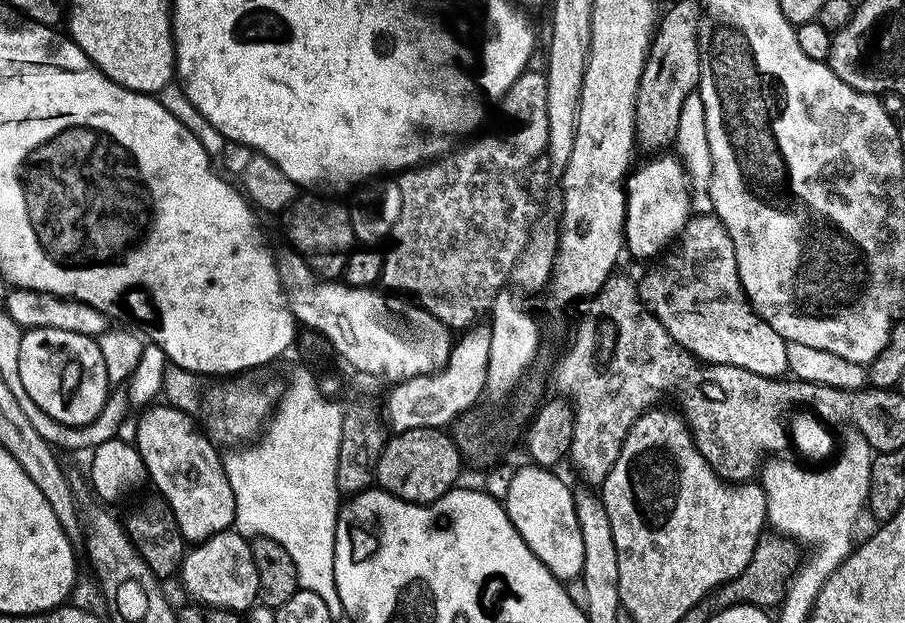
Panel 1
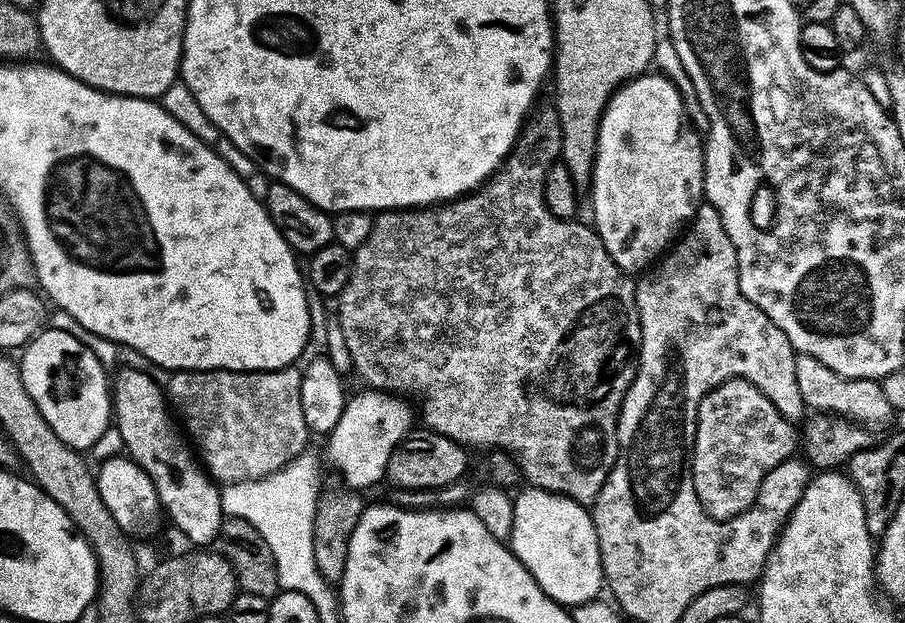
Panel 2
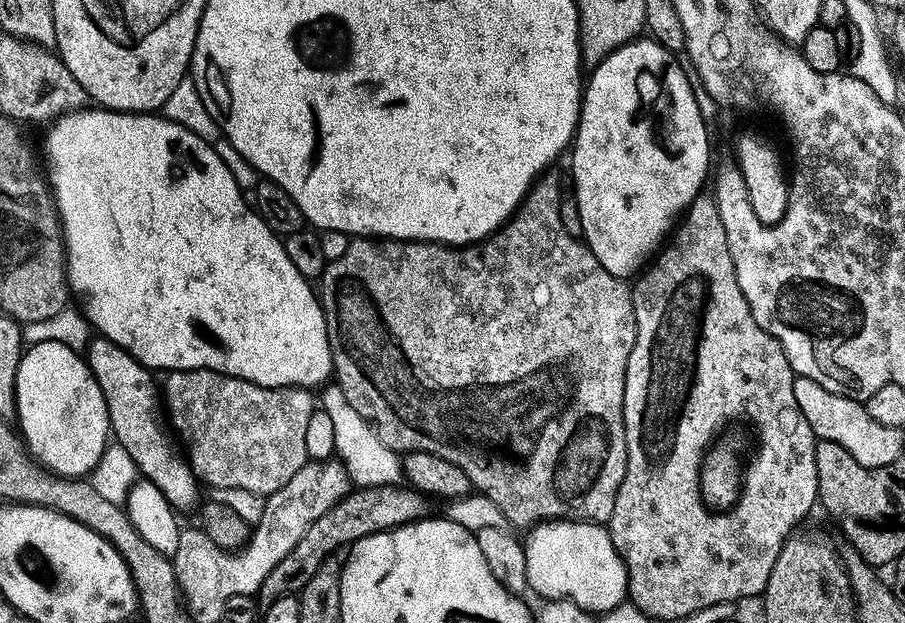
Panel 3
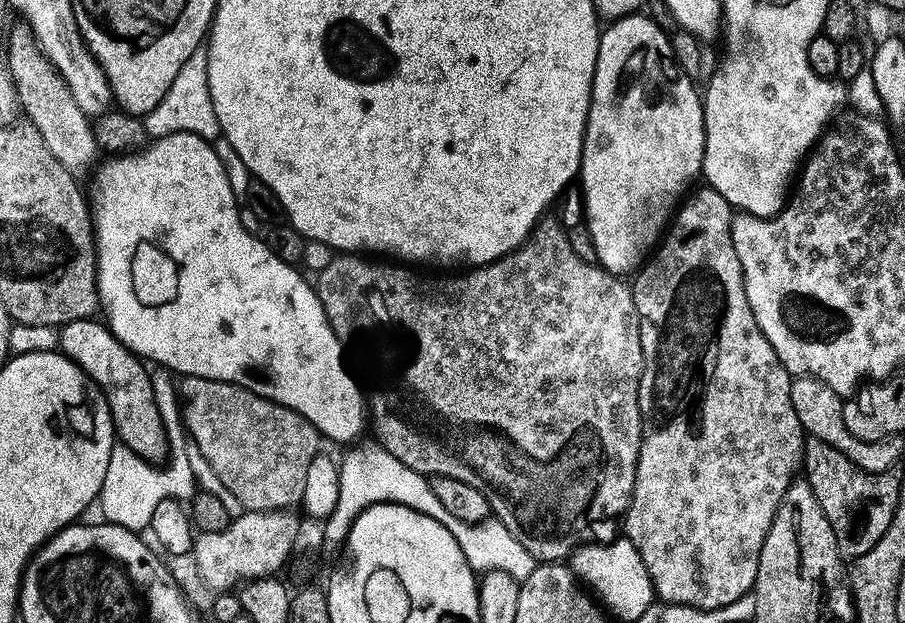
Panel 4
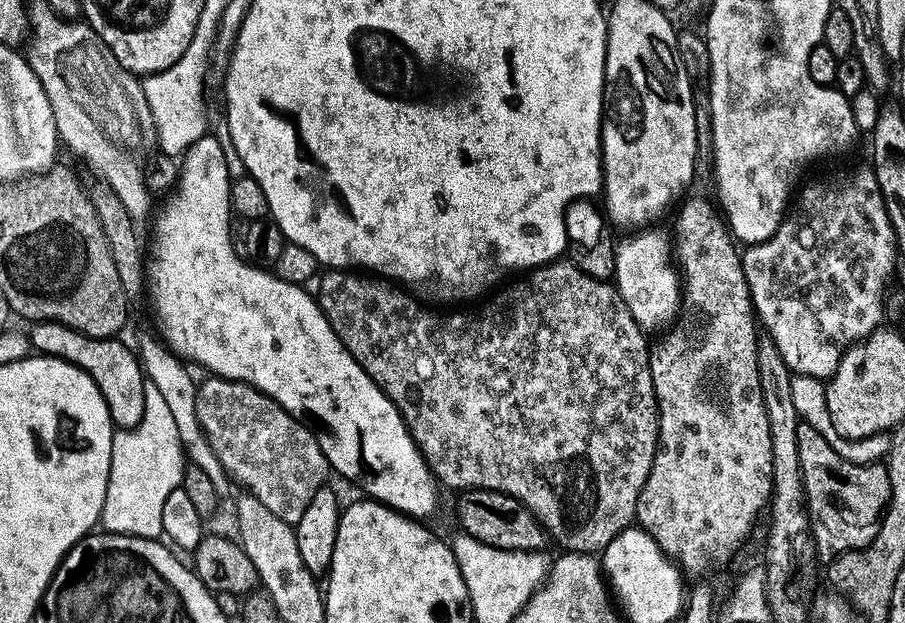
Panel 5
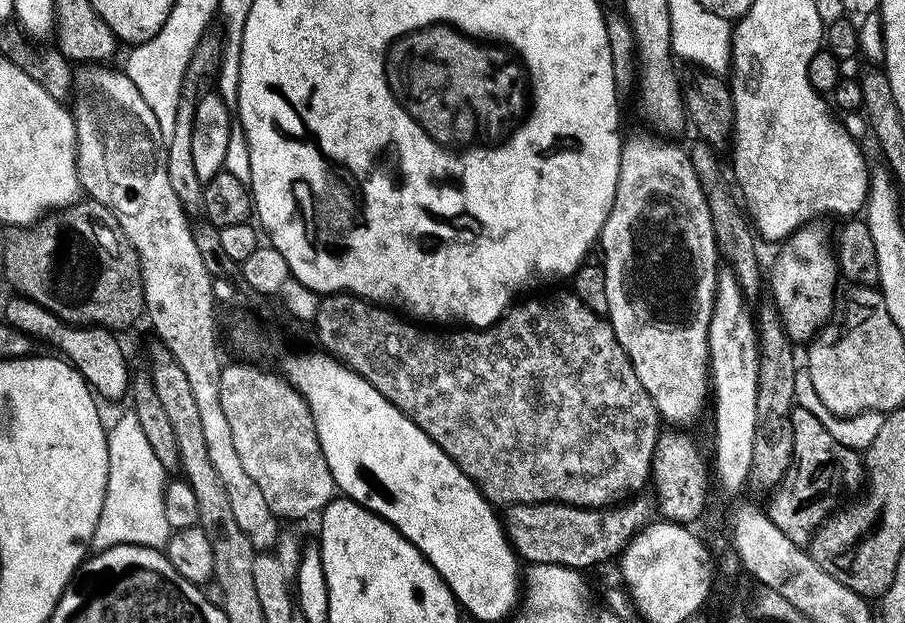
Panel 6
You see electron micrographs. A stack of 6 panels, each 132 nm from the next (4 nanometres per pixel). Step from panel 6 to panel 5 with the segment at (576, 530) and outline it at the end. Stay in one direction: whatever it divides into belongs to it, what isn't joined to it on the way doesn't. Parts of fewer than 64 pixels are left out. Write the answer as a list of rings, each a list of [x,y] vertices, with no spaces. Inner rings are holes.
[[[470,488],[459,493],[456,516],[460,519],[463,535],[474,538],[486,546],[515,552],[531,552],[543,549],[546,541],[544,527],[534,518],[534,514],[518,498],[505,492],[489,488]]]

